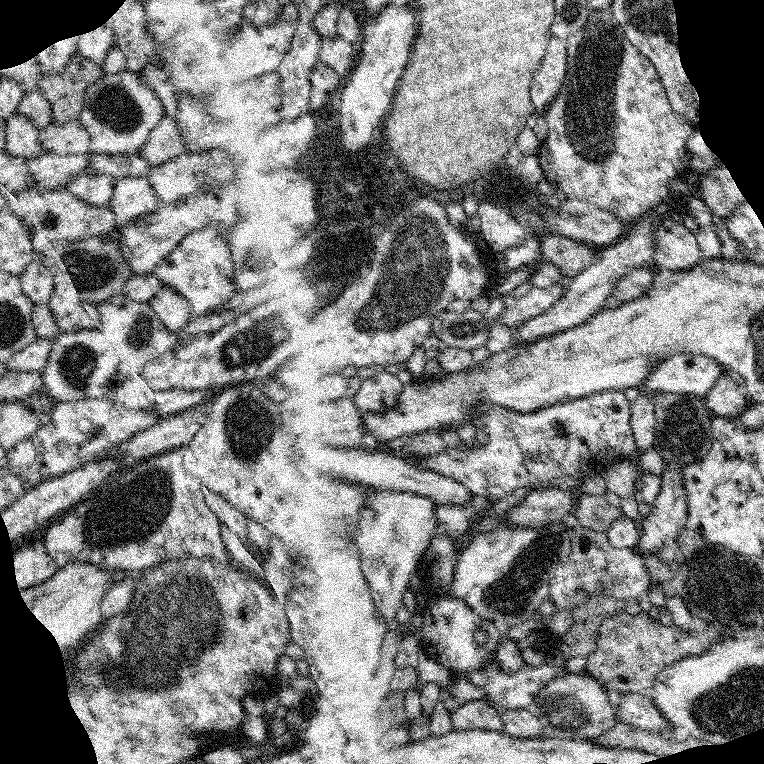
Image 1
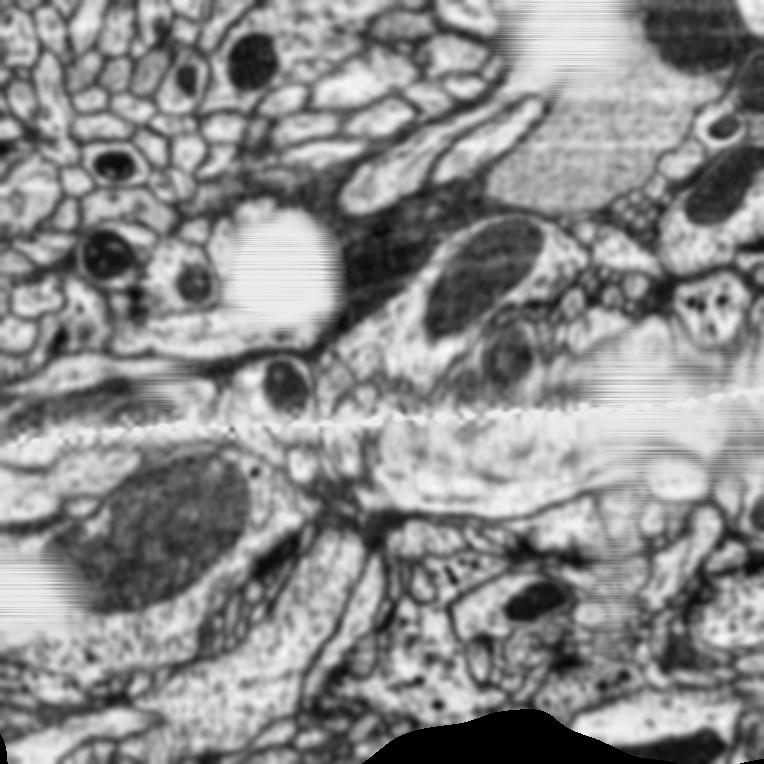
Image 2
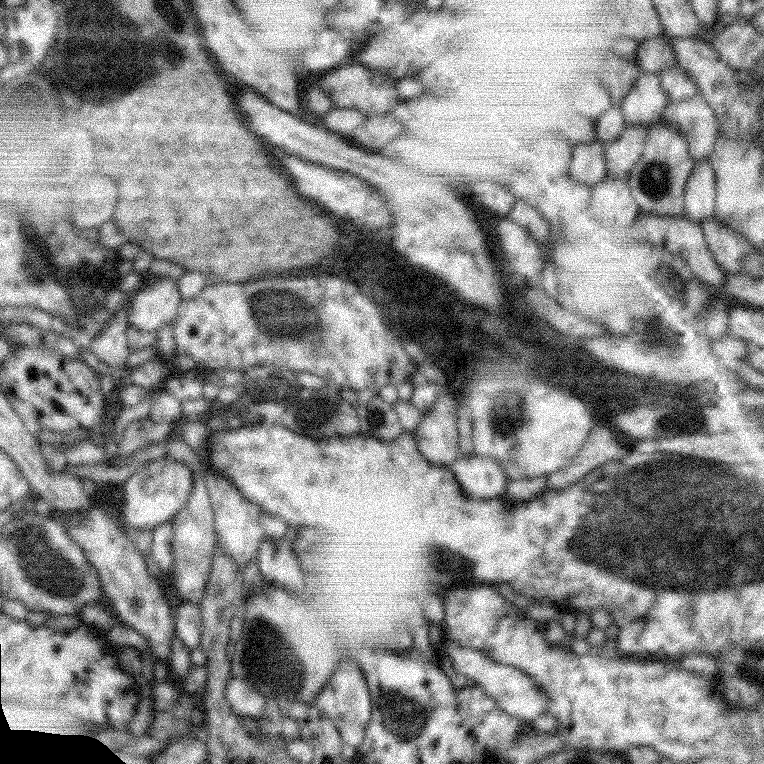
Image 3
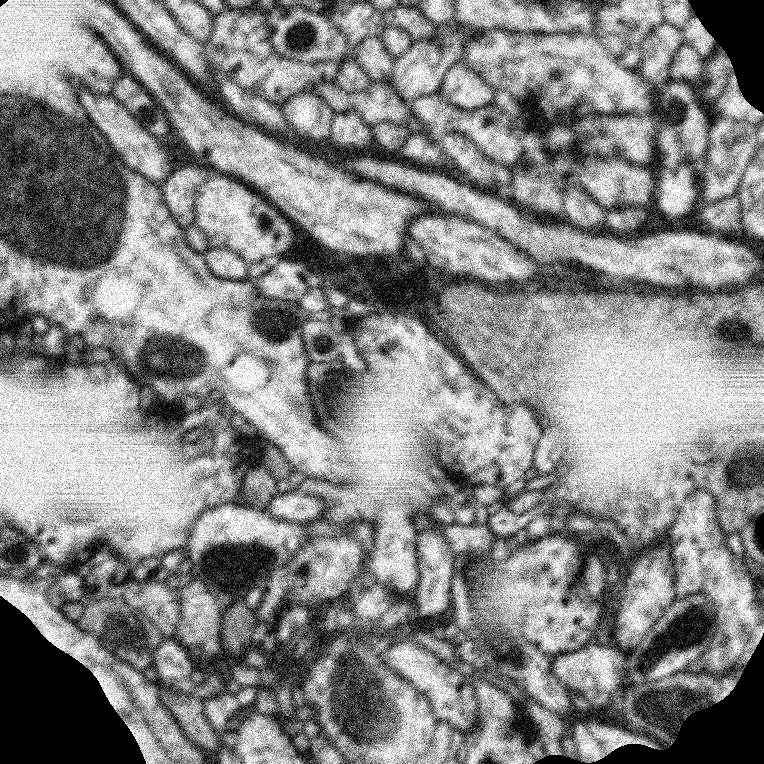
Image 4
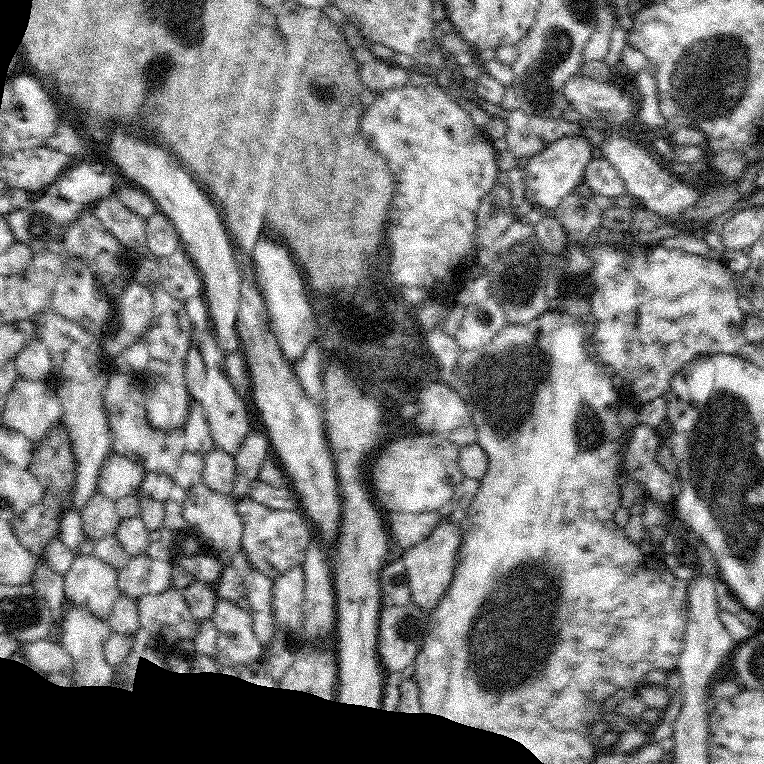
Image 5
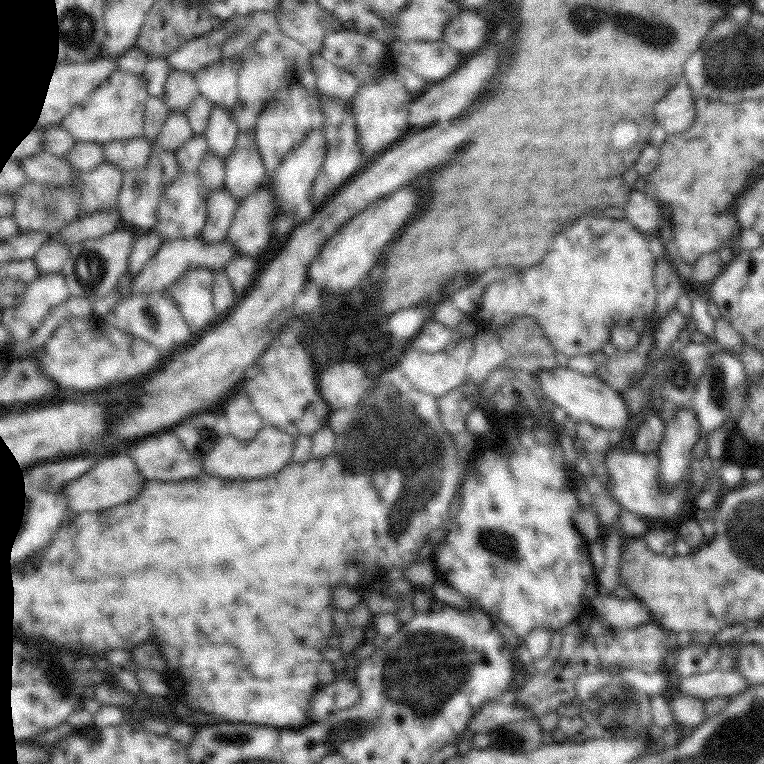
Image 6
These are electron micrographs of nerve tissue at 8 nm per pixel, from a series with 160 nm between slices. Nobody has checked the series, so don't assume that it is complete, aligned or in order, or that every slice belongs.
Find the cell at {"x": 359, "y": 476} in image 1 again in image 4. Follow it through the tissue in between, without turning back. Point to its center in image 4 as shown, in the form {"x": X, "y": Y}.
{"x": 228, "y": 265}

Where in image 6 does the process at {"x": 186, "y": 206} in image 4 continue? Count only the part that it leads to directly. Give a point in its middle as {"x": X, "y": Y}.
{"x": 244, "y": 419}

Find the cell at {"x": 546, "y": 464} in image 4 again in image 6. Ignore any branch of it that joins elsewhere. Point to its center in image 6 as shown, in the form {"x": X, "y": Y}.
{"x": 642, "y": 210}

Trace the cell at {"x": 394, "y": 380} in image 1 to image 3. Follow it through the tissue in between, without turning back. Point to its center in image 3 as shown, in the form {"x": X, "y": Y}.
{"x": 378, "y": 419}

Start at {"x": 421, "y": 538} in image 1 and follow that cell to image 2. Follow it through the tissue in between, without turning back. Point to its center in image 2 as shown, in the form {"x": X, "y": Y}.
{"x": 359, "y": 620}

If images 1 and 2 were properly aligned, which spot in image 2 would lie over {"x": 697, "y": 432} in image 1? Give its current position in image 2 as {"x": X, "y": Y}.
{"x": 701, "y": 545}

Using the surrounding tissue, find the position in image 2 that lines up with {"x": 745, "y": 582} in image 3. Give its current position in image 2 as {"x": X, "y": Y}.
{"x": 106, "y": 615}

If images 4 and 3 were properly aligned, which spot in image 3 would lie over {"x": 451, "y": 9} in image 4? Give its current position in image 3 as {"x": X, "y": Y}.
{"x": 585, "y": 100}

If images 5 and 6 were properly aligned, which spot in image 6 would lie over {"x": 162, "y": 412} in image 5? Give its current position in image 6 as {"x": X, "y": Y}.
{"x": 291, "y": 116}

